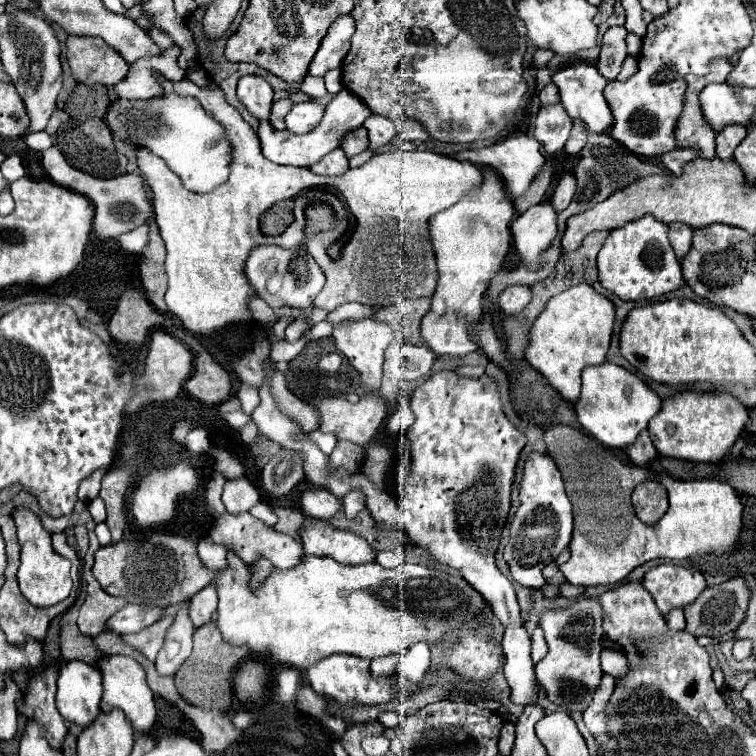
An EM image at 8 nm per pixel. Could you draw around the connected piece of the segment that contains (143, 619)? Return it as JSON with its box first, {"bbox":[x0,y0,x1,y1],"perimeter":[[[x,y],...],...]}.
{"bbox":[108,604,166,634],"perimeter":[[[128,604],[124,610],[116,612],[110,620],[108,620],[108,630],[112,632],[120,632],[120,634],[130,634],[130,632],[138,632],[150,624],[154,624],[156,620],[162,618],[166,608],[158,608],[158,606],[148,606],[148,604]]]}

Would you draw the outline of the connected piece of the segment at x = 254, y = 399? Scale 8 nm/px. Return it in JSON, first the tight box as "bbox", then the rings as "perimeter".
{"bbox":[238,384,258,414],"perimeter":[[[240,384],[240,388],[238,388],[238,400],[240,400],[240,404],[242,404],[242,412],[246,412],[246,414],[252,414],[252,410],[254,410],[254,406],[258,404],[258,392],[254,390],[254,388],[250,388],[248,384]]]}

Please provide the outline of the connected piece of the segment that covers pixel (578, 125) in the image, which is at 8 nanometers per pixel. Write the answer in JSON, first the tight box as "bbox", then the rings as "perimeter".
{"bbox":[564,120,588,154],"perimeter":[[[574,120],[574,128],[572,128],[570,140],[566,142],[564,150],[566,150],[568,154],[578,154],[578,152],[584,148],[584,144],[586,144],[586,136],[588,136],[588,132],[586,132],[582,120]]]}

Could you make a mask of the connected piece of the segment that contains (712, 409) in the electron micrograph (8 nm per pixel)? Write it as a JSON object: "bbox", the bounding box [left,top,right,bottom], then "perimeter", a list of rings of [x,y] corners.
{"bbox":[648,390,748,462],"perimeter":[[[684,390],[662,400],[660,412],[648,424],[648,432],[650,440],[662,456],[690,462],[718,462],[732,448],[746,422],[748,410],[732,394]]]}

